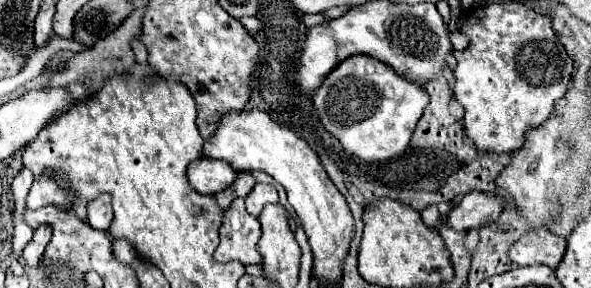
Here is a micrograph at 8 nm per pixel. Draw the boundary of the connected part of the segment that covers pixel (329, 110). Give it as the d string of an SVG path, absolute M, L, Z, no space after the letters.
M367 55L345 59L313 93L313 105L325 129L339 139L347 153L363 161L385 161L401 155L427 103L429 97L421 85L399 77L389 65Z

